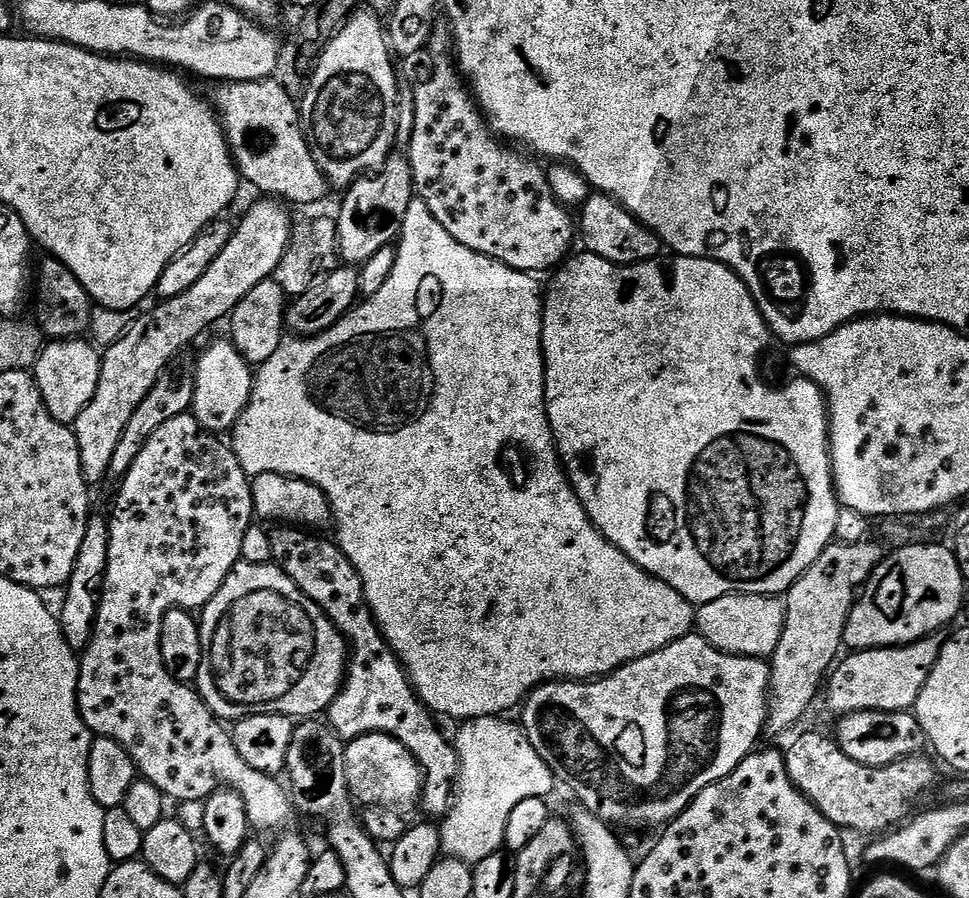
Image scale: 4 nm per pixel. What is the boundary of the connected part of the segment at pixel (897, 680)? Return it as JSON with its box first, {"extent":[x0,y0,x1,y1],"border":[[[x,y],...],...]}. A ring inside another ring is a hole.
{"extent":[826,631,945,717],"border":[[[938,631],[912,644],[901,644],[899,648],[865,648],[848,654],[852,656],[845,655],[826,680],[828,708],[833,717],[866,710],[907,712],[915,709],[918,694],[922,694],[922,686],[926,686],[926,678],[930,678],[930,670],[934,670],[942,654],[945,639],[945,633]]]}

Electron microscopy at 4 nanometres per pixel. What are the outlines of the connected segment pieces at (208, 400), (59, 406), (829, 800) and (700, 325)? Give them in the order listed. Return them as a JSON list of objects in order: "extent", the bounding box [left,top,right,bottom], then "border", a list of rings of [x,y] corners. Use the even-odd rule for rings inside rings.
[{"extent":[190,340,254,434],"border":[[[216,340],[195,361],[196,389],[190,412],[196,421],[213,434],[228,434],[235,428],[238,418],[244,413],[244,407],[252,397],[254,372],[231,340]]]},{"extent":[34,338,101,426],"border":[[[84,338],[53,339],[41,347],[34,365],[34,375],[38,390],[42,390],[42,402],[46,402],[46,410],[50,410],[55,420],[69,426],[75,425],[82,410],[94,398],[94,390],[98,390],[101,359],[97,345]]]},{"extent":[784,732,936,838],"border":[[[804,732],[784,752],[790,782],[816,809],[841,830],[849,828],[867,838],[875,838],[905,823],[912,803],[936,784],[936,768],[924,754],[907,756],[890,766],[862,766],[846,754],[831,735]]]},{"extent":[542,251,842,606],"border":[[[581,251],[581,256],[573,255],[565,259],[559,265],[556,277],[546,284],[544,297],[544,317],[542,318],[542,342],[544,343],[544,401],[548,411],[548,421],[552,427],[552,436],[556,440],[556,451],[560,453],[560,462],[572,488],[576,491],[576,497],[582,502],[588,517],[592,519],[592,525],[601,532],[608,541],[618,550],[622,550],[642,570],[646,570],[652,576],[666,582],[678,594],[682,594],[694,606],[709,604],[723,596],[739,594],[741,596],[775,596],[787,593],[800,575],[823,554],[828,545],[833,543],[836,527],[840,524],[840,512],[842,505],[836,498],[836,487],[832,485],[832,454],[828,447],[828,427],[824,424],[824,404],[820,404],[820,392],[812,384],[792,384],[788,392],[768,392],[760,380],[756,380],[756,352],[760,352],[760,344],[764,344],[764,323],[756,308],[752,308],[752,300],[748,296],[746,285],[732,269],[716,260],[707,260],[697,256],[673,255],[672,260],[663,264],[663,259],[643,260],[640,264],[615,264],[606,258],[596,256],[592,252]]]}]

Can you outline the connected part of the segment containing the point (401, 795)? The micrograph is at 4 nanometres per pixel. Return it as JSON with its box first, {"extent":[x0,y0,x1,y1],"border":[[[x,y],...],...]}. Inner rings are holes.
{"extent":[344,732,424,810],"border":[[[366,732],[349,739],[344,749],[344,769],[348,791],[352,793],[353,801],[357,805],[368,804],[364,806],[372,810],[399,809],[399,804],[408,804],[415,796],[417,799],[424,786],[424,773],[420,770],[420,763],[413,758],[406,746],[402,746],[402,742],[387,736],[384,732]]]}

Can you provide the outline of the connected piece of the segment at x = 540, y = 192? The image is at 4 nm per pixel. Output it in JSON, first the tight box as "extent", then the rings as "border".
{"extent":[406,27,574,274],"border":[[[437,27],[432,32],[431,50],[432,73],[424,84],[428,92],[414,91],[414,130],[406,145],[415,199],[426,202],[426,210],[438,218],[442,230],[446,230],[450,238],[462,242],[462,246],[519,272],[541,274],[547,268],[555,269],[569,255],[572,232],[574,236],[574,220],[568,217],[571,216],[569,209],[554,198],[547,171],[539,168],[531,155],[501,143],[490,131],[475,99],[467,91],[460,92],[466,84],[450,55],[450,32],[447,27]]]}

